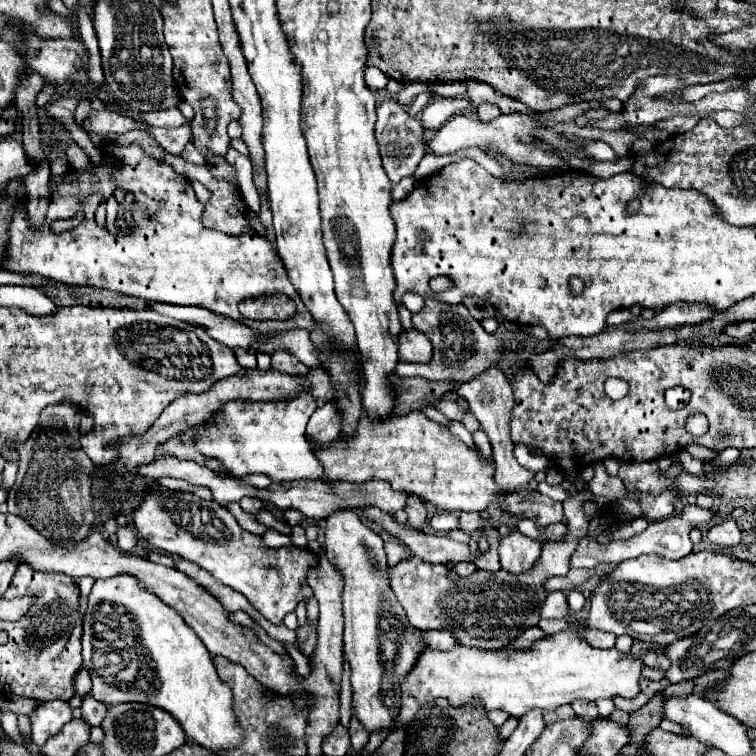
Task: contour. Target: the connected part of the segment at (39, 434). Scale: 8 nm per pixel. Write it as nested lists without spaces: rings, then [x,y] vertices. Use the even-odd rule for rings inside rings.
[[[71,403],[49,405],[47,409],[43,409],[39,425],[35,427],[35,435],[31,435],[23,445],[15,445],[19,449],[19,473],[7,497],[7,505],[13,515],[25,519],[39,533],[49,537],[53,545],[61,545],[61,547],[71,547],[79,543],[83,537],[87,537],[95,519],[93,499],[91,499],[91,483],[93,483],[91,473],[95,473],[95,465],[85,455],[85,451],[81,451],[81,443],[79,443],[81,415],[83,411],[75,409],[75,405]]]

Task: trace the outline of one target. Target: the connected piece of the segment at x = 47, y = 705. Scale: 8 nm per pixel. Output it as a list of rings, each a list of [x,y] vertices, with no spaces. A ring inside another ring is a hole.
[[[53,699],[53,701],[39,701],[29,719],[31,719],[31,739],[41,747],[49,737],[59,733],[61,727],[73,717],[67,701]]]

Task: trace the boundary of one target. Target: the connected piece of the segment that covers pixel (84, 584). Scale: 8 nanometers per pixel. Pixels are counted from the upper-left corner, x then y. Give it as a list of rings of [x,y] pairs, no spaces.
[[[89,576],[79,578],[78,585],[80,589],[80,600],[79,600],[79,615],[83,617],[87,610],[88,596],[91,592],[91,588],[95,580]]]

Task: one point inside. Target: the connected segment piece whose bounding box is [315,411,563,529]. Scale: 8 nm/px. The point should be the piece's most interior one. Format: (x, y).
(416, 455)

